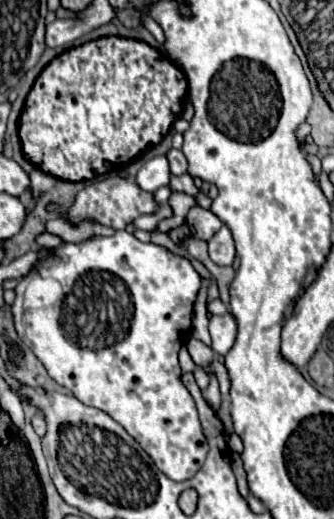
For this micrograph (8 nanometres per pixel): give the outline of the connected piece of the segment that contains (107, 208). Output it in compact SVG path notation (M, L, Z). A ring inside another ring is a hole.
M113 175L113 177L107 177L103 181L97 181L97 183L91 183L91 185L83 187L75 197L73 207L67 211L67 217L73 223L89 217L89 219L99 221L103 225L109 225L113 229L125 229L127 223L131 223L133 219L137 219L143 213L153 213L157 207L159 205L155 203L153 195L145 193L143 189L137 189L137 183L133 179Z

